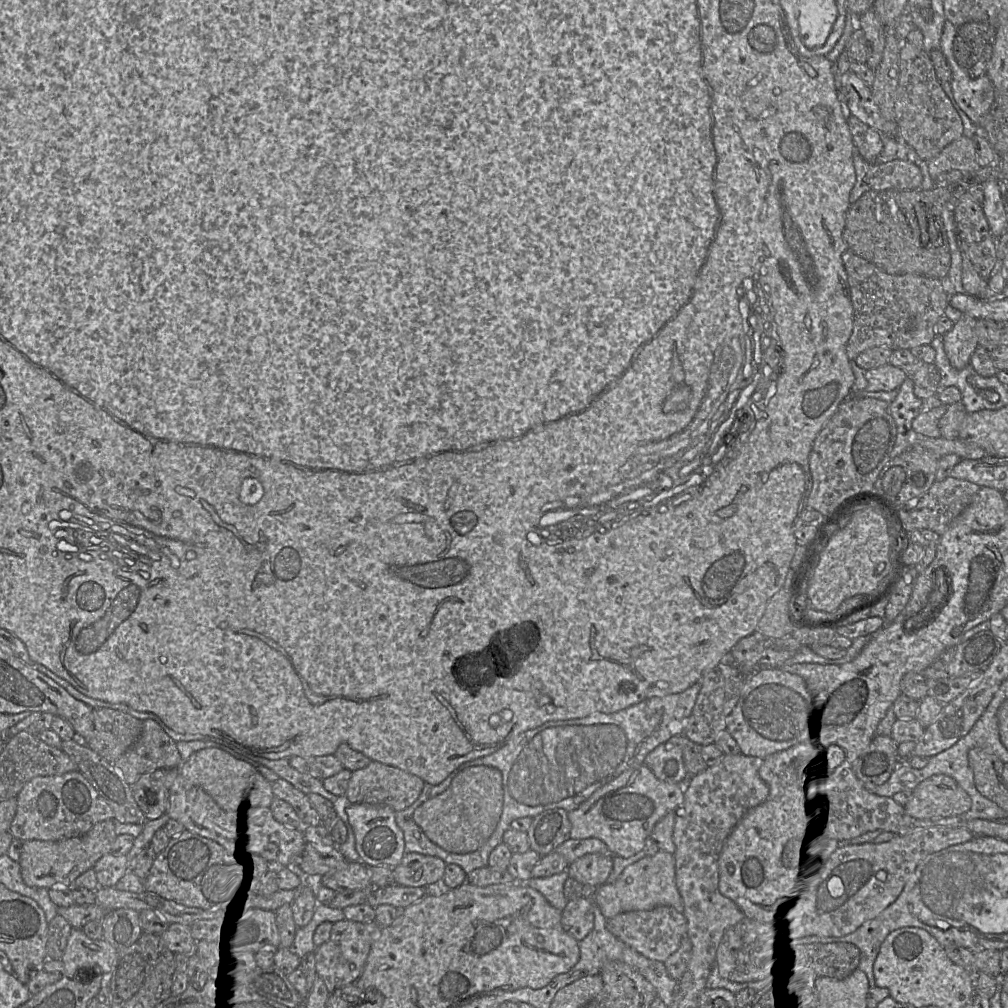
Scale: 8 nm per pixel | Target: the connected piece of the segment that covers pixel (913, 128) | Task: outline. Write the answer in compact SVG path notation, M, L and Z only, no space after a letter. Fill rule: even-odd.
M903 41L899 55L900 75L895 94L894 113L898 137L928 162L948 144L963 136L962 121L937 79L929 53Z

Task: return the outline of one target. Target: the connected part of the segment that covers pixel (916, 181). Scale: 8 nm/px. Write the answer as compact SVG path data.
M906 160L871 164L866 183L872 191L909 191L920 189L923 180L920 169Z

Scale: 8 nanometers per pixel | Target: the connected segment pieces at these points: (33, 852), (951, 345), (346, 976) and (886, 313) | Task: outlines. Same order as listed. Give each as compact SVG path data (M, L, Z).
M105 820L79 837L61 841L23 841L19 861L22 879L33 888L70 887L78 876L92 869L101 857L111 853L117 836L114 820Z
M962 315L950 331L942 335L947 358L951 366L957 370L962 370L969 364L971 355L978 347L977 337L974 331L976 320Z
M343 919L333 923L329 939L312 952L317 977L323 981L330 994L359 978L381 929L375 921L364 924Z
M848 249L842 254L842 261L847 272L854 310L853 330L846 345L846 354L850 360L856 359L861 352L872 347L882 346L890 350L911 350L932 342L936 336L934 326L941 316L945 316L944 312L949 300L940 280L914 274L888 274Z

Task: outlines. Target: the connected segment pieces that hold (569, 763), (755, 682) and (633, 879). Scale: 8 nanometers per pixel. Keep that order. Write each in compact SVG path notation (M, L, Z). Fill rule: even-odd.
M696 682L687 690L664 697L651 697L615 713L593 713L585 718L550 721L537 728L526 731L494 753L463 763L438 785L424 783L419 797L409 807L395 812L396 824L403 833L404 852L419 853L434 856L446 864L458 865L466 874L474 869L487 866L488 857L492 850L502 842L503 834L510 829L513 820L530 817L534 818L544 811L560 808L568 813L576 810L597 789L601 788L624 771L644 764L645 757L660 744L671 737L682 735L690 717L697 696L702 688L701 682ZM473 766L488 766L498 769L502 774L503 808L499 822L489 839L476 851L466 854L447 852L431 842L412 819L414 811L424 802L445 791L458 773Z
M761 668L745 677L742 694L727 718L726 728L738 743L741 753L765 759L816 732L818 705L801 676L780 668Z
M658 851L627 866L612 883L599 886L592 898L606 919L619 913L635 910L651 910L658 906L671 906L683 913L684 904L676 886L675 859L673 854Z

